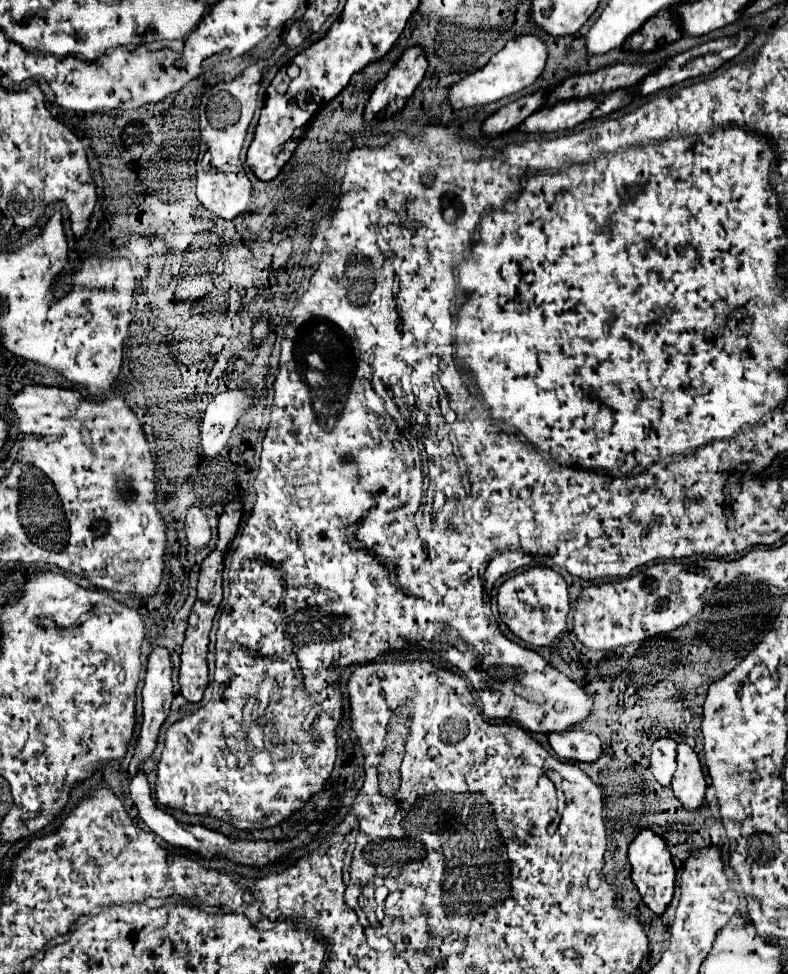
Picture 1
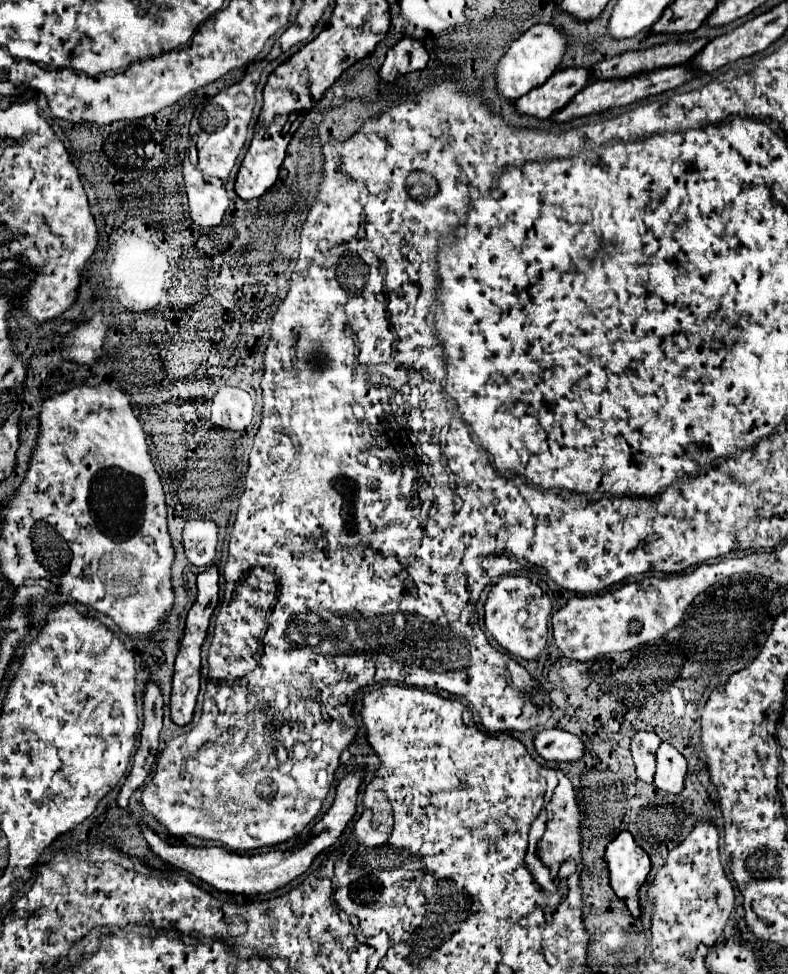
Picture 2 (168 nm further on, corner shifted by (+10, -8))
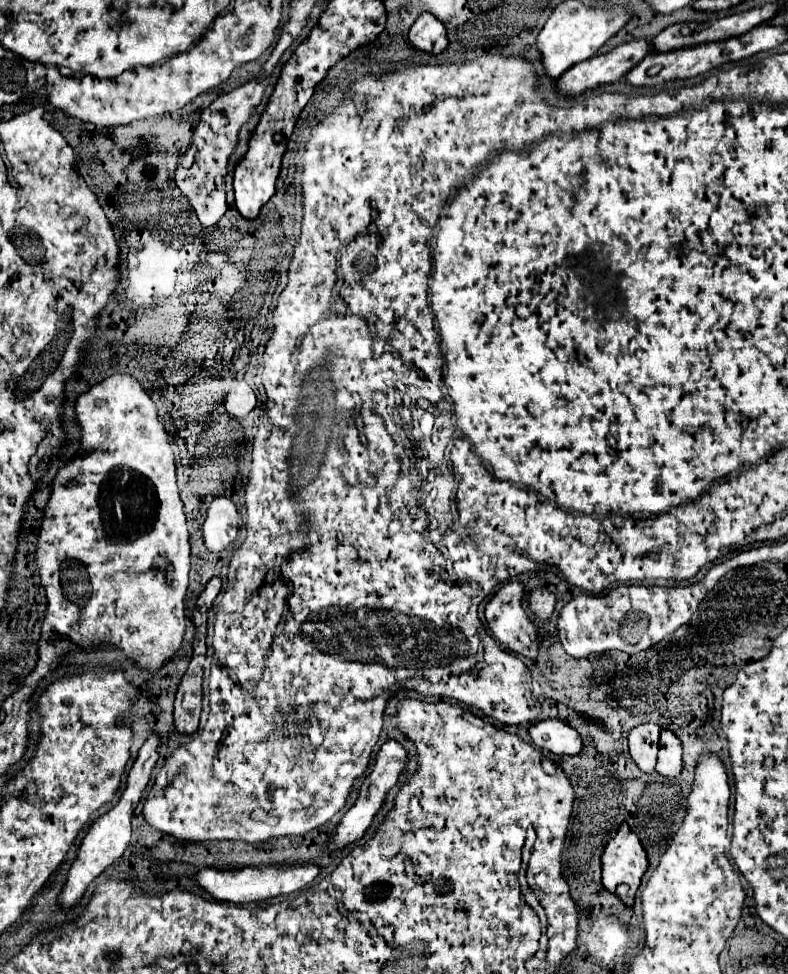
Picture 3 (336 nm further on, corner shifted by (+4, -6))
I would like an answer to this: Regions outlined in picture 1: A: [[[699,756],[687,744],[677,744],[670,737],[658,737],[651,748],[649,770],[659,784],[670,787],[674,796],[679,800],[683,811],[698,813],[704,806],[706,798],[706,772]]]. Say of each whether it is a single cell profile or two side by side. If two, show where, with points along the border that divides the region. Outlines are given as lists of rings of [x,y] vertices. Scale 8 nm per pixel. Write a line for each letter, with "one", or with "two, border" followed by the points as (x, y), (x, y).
A: two, border (677, 744), (676, 766), (671, 778), (671, 785)

